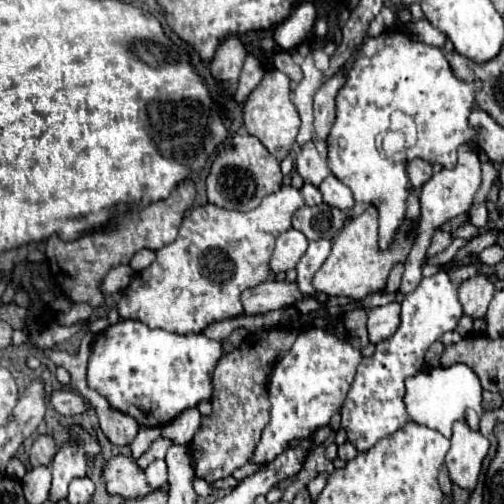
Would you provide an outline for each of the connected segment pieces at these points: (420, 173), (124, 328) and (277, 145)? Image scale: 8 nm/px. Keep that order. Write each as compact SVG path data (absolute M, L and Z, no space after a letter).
M413 159L407 165L407 173L409 173L409 181L413 185L413 191L419 195L421 187L433 177L433 167L429 163L423 163L423 159Z
M119 321L97 333L89 365L87 383L101 393L109 405L125 415L133 415L143 427L163 427L183 411L213 399L213 371L225 353L219 341L199 335L177 335L151 331L141 321Z
M269 69L259 83L259 87L247 97L245 103L245 129L249 135L257 137L265 149L281 163L287 155L291 155L295 147L295 137L299 131L299 113L291 103L289 77L277 69Z

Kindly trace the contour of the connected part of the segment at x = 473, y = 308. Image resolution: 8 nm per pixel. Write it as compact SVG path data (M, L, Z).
M479 273L475 275L475 279L469 279L469 281L461 283L459 303L463 307L463 313L469 315L473 321L483 319L491 299L493 299L493 293L495 293L493 283Z

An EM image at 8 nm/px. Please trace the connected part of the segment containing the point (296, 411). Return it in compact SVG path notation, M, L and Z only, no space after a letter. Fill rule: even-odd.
M309 329L301 333L273 371L269 385L271 421L263 429L261 441L253 453L253 463L261 465L265 461L273 461L275 455L287 449L289 441L297 437L309 437L319 427L327 425L333 413L343 405L359 361L361 353L353 349L349 339L341 341L321 329Z

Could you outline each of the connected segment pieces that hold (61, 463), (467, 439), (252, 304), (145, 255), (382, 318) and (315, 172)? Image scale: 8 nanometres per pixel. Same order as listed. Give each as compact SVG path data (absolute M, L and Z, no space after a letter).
M75 427L73 435L81 437L81 443L69 443L59 449L55 459L51 461L51 473L53 473L53 483L51 483L51 503L57 503L61 499L67 499L67 487L75 477L85 477L87 475L87 463L93 459L101 449L95 439L89 437L87 431Z
M457 421L453 425L451 449L445 457L451 481L467 491L473 491L489 447L491 443L487 441L487 437L483 437L479 431L473 431L467 423Z
M265 281L259 287L243 291L243 309L245 315L267 313L273 309L285 309L295 305L297 301L307 299L305 293L299 291L299 285L293 281Z
M143 249L143 251L135 253L135 257L131 259L129 265L131 265L133 271L143 271L143 269L147 269L153 263L153 259L155 259L155 253L149 251L149 249Z
M397 301L371 309L367 313L367 331L369 331L369 341L373 345L389 339L397 327L399 327L399 315L401 315L401 305Z
M307 141L299 147L295 155L295 169L305 179L305 183L311 183L315 187L319 187L321 181L331 173L325 159L315 149L313 141Z

